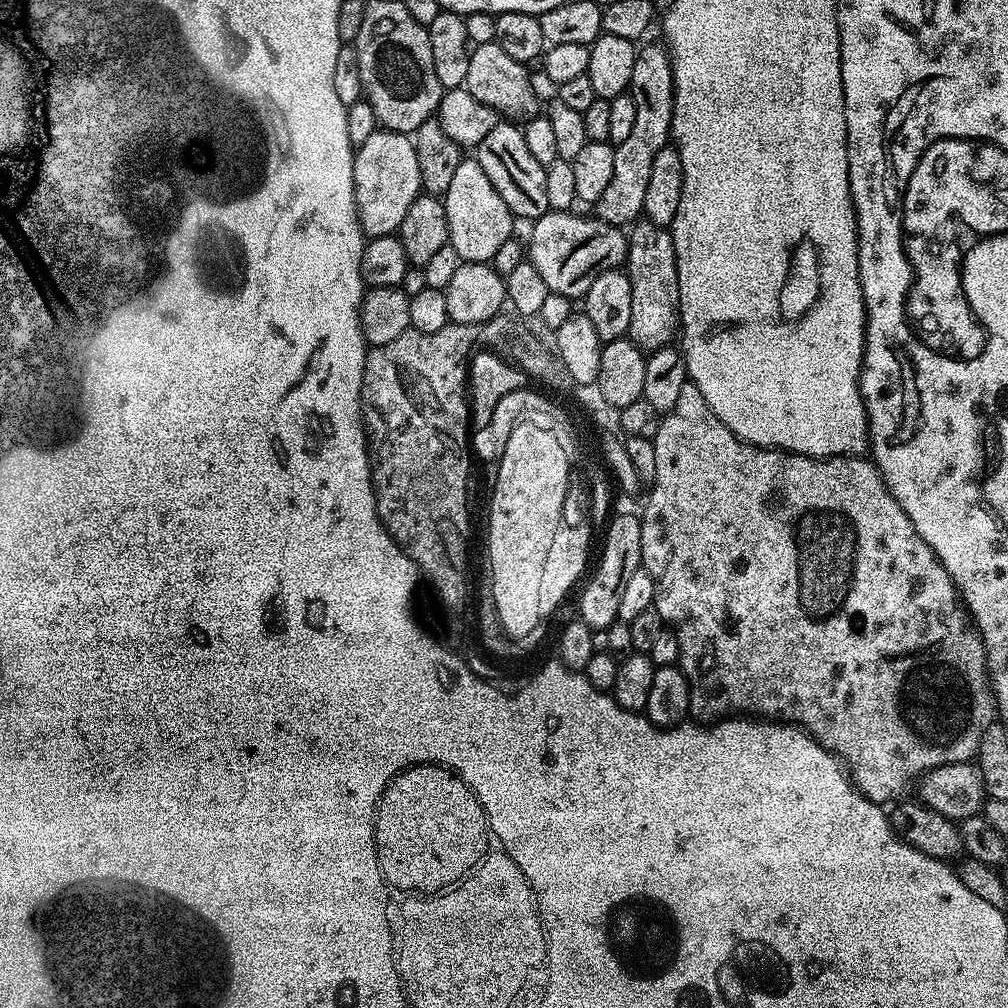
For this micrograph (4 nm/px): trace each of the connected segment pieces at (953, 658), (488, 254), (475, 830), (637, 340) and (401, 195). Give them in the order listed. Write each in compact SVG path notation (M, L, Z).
M689 382L682 386L678 394L678 402L674 402L671 410L660 417L660 425L656 435L651 439L654 446L654 478L650 482L652 488L648 492L648 501L644 504L644 512L640 516L640 529L642 530L642 558L640 563L654 578L654 607L661 621L675 626L674 631L680 647L678 667L686 674L690 686L689 713L697 721L715 722L721 718L732 718L737 714L755 714L760 718L771 718L773 721L791 722L804 729L809 736L823 746L827 752L832 752L839 758L845 769L850 773L850 779L856 788L867 800L872 800L881 806L889 802L896 802L905 795L904 791L912 783L919 781L924 773L934 770L943 764L953 764L963 760L971 761L980 751L982 734L997 719L996 694L994 681L989 675L988 649L986 641L980 636L979 627L974 623L969 609L964 607L961 593L956 587L956 581L948 573L947 568L932 553L932 546L925 542L924 537L918 534L914 522L910 522L908 512L894 498L892 489L886 486L884 473L879 472L871 459L864 460L863 455L858 456L829 456L817 458L815 456L797 456L794 452L782 452L774 448L757 448L755 444L747 444L740 437L733 434L719 418L710 410L708 403L702 398L695 384Z
M475 158L461 159L458 170L454 170L454 179L442 199L448 223L448 243L454 246L454 250L458 250L461 261L470 264L491 262L494 254L498 254L499 248L502 247L502 242L513 239L512 212L506 202L502 202L498 190L490 186L486 170L482 170Z
M436 769L422 770L422 774L413 773L408 778L396 780L384 796L384 808L377 808L376 828L380 833L380 864L388 872L388 880L394 882L435 882L442 878L455 879L463 867L472 864L480 852L484 852L484 816L476 808L476 800L444 772Z
M640 218L631 225L632 232L627 233L628 237L628 255L626 257L626 271L628 277L630 278L630 326L626 333L627 339L632 340L635 344L638 345L641 352L645 354L651 354L658 351L660 348L667 347L673 340L671 340L672 335L677 335L678 325L680 322L680 287L678 286L678 266L676 265L676 255L674 254L674 242L672 241L671 231L667 227L652 224L647 220L647 218Z
M378 130L366 138L354 152L354 198L360 228L365 237L390 236L399 233L406 210L421 195L418 154L411 135Z

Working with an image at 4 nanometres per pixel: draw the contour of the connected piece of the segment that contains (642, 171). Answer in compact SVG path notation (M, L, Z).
M645 43L634 58L634 74L630 94L634 98L634 126L630 135L614 147L614 178L610 178L602 198L594 205L595 215L608 224L624 226L633 223L642 213L646 188L653 173L654 158L670 144L674 114L674 74L672 57L665 45Z

